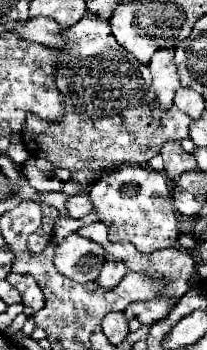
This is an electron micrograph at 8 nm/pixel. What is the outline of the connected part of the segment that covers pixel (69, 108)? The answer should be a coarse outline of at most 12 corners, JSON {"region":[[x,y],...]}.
{"region":[[108,21],[64,29],[64,115],[28,113],[32,157],[84,193],[188,137]]}

